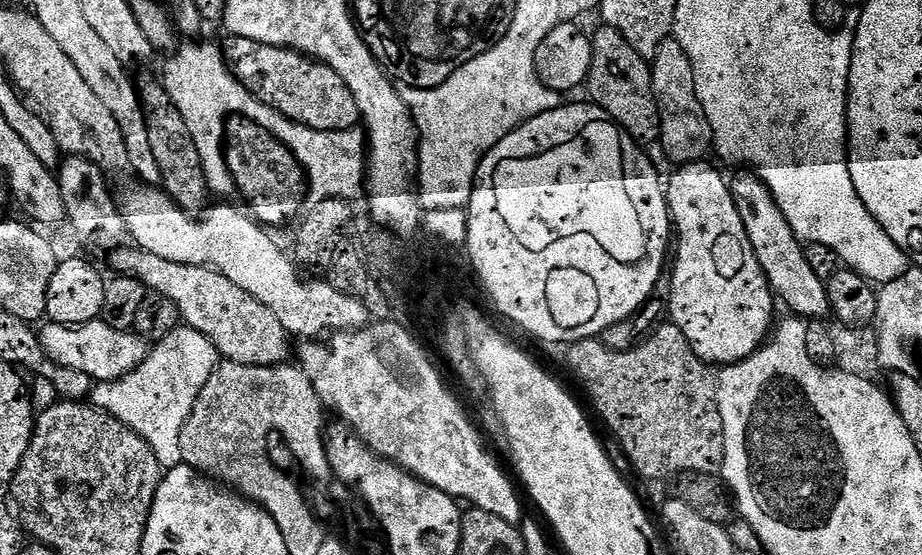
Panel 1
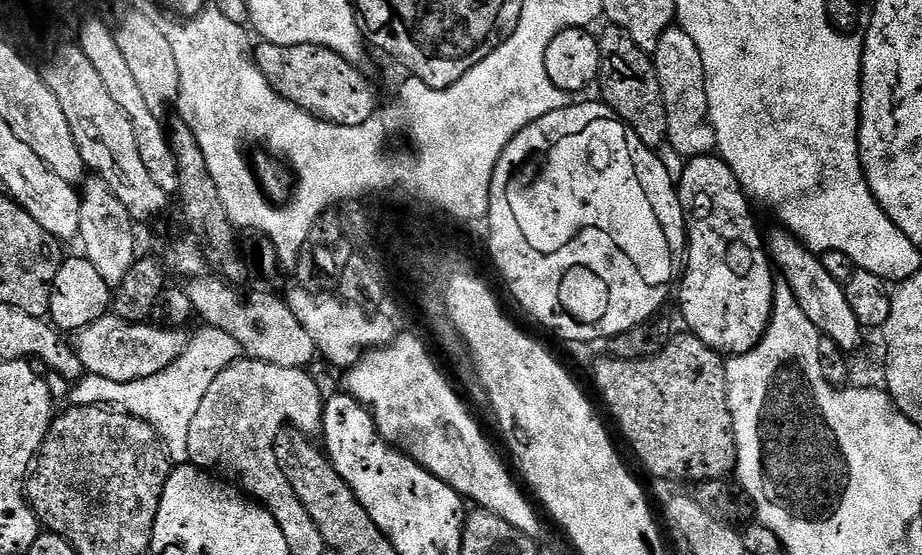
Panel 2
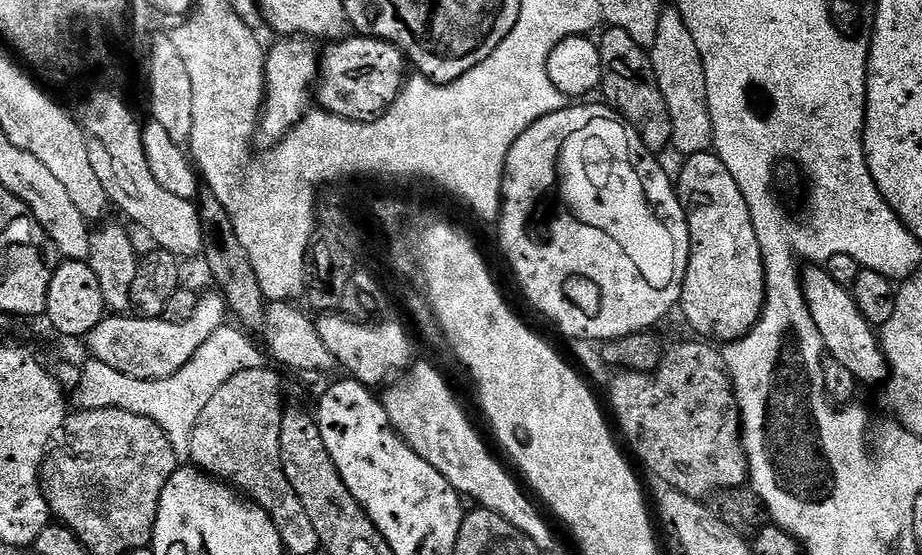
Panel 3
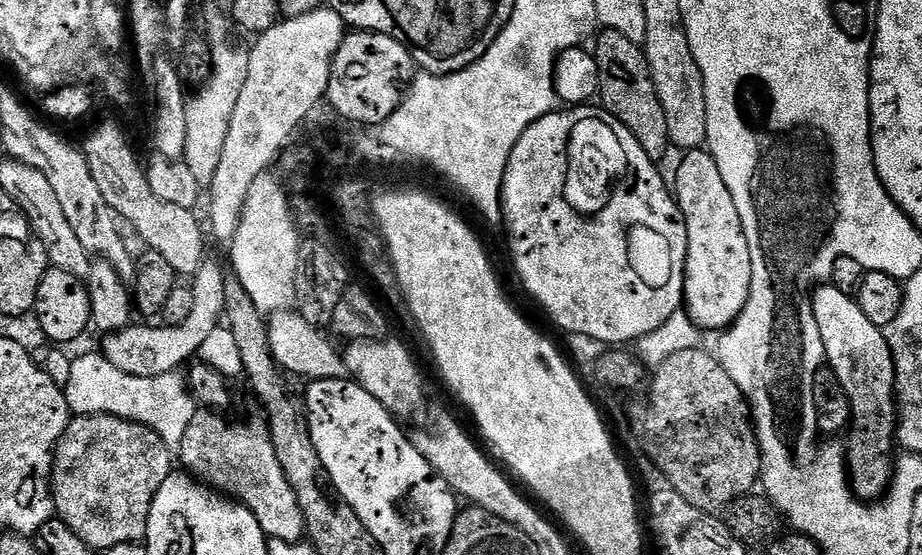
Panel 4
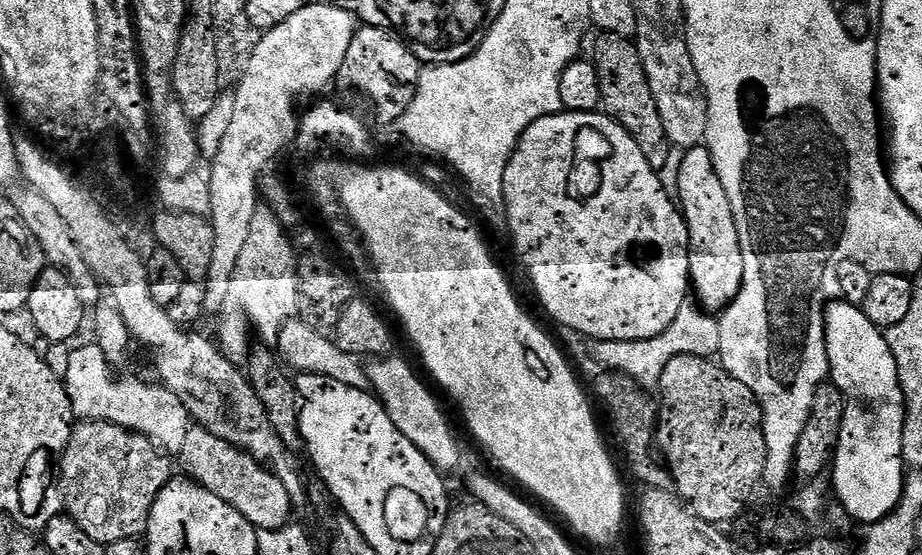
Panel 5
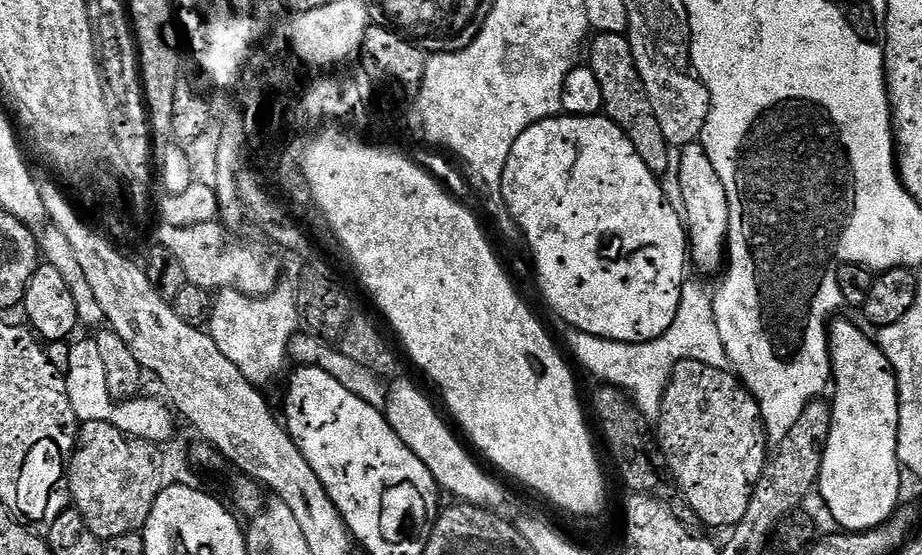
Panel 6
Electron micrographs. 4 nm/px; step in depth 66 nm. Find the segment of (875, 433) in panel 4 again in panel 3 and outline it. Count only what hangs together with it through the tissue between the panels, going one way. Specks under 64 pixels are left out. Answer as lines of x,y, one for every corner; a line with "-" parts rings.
810,266
803,271
801,288
819,336
824,342
825,351
850,370
859,383
883,383
890,374
883,348
880,347
873,325
862,318
849,289
836,283
822,266

